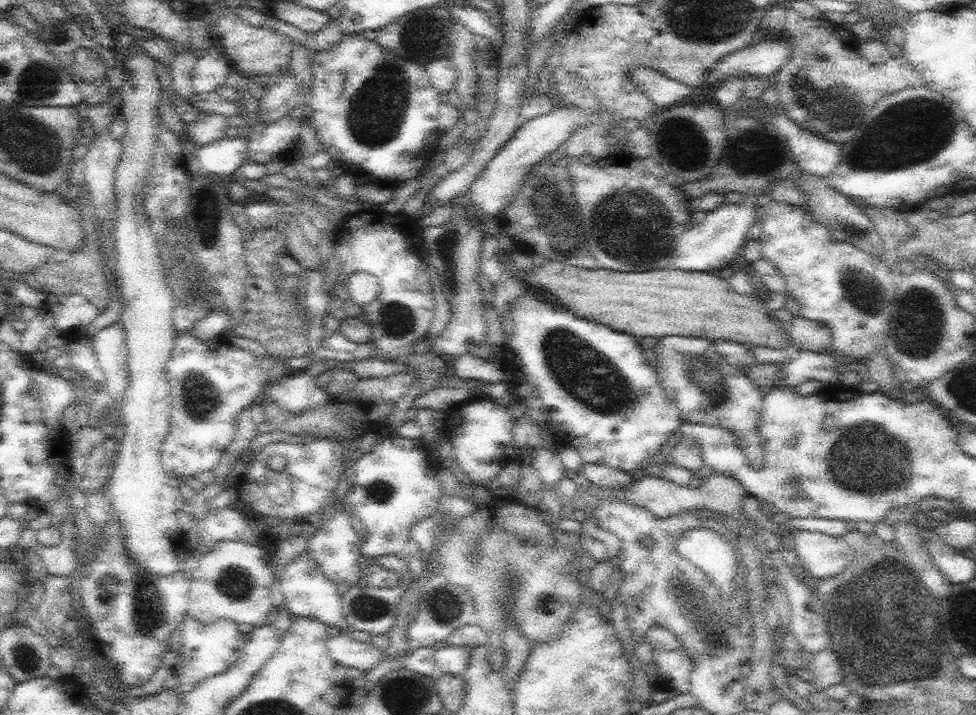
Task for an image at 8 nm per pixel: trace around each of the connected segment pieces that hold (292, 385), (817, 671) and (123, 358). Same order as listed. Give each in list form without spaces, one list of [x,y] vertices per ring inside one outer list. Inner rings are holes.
[[[317,359],[299,376],[287,376],[284,382],[269,382],[264,395],[275,402],[283,411],[291,414],[304,414],[311,408],[327,406],[331,395],[316,385],[316,379],[324,373],[336,369],[336,362]]]
[[[832,647],[815,655],[806,670],[814,677],[812,682],[818,691],[825,691],[842,680],[842,666],[836,652],[832,652]]]
[[[117,321],[100,330],[92,339],[99,366],[107,378],[105,388],[115,403],[122,403],[129,383],[126,331]]]

